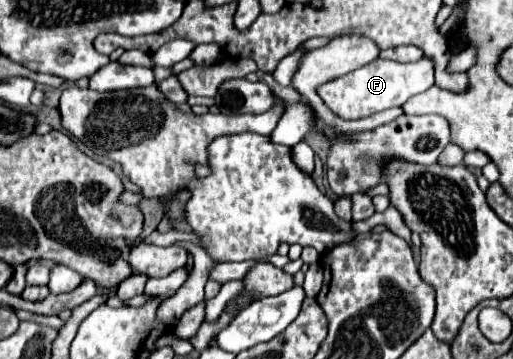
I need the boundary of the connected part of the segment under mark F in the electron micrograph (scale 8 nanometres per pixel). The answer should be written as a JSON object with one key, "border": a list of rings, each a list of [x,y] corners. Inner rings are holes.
{"border":[[[375,59],[369,65],[347,73],[345,77],[337,77],[335,81],[327,81],[317,87],[323,103],[341,119],[363,119],[373,113],[385,111],[389,107],[401,107],[409,97],[427,91],[435,83],[433,79],[433,63],[429,59],[419,59],[413,63],[399,63],[389,59]]]}

